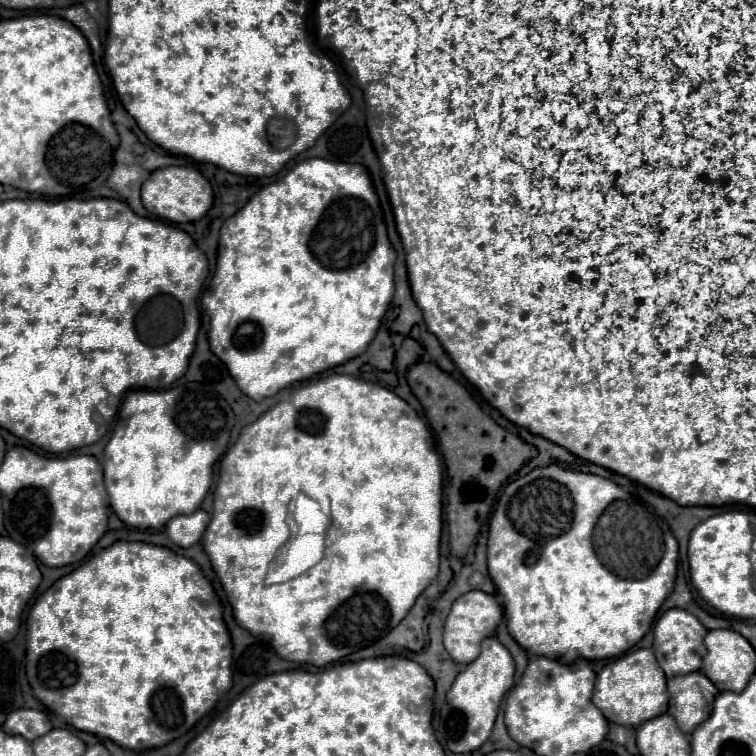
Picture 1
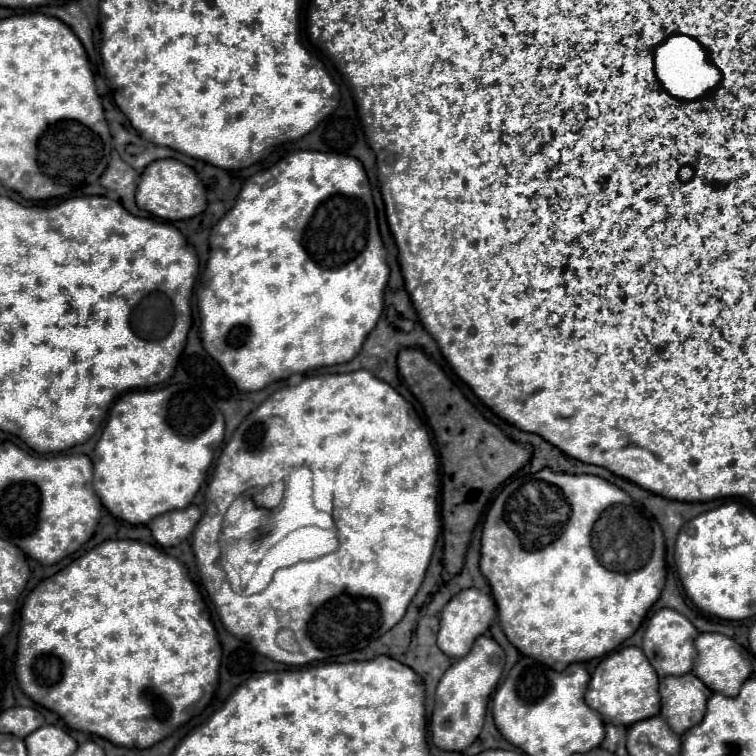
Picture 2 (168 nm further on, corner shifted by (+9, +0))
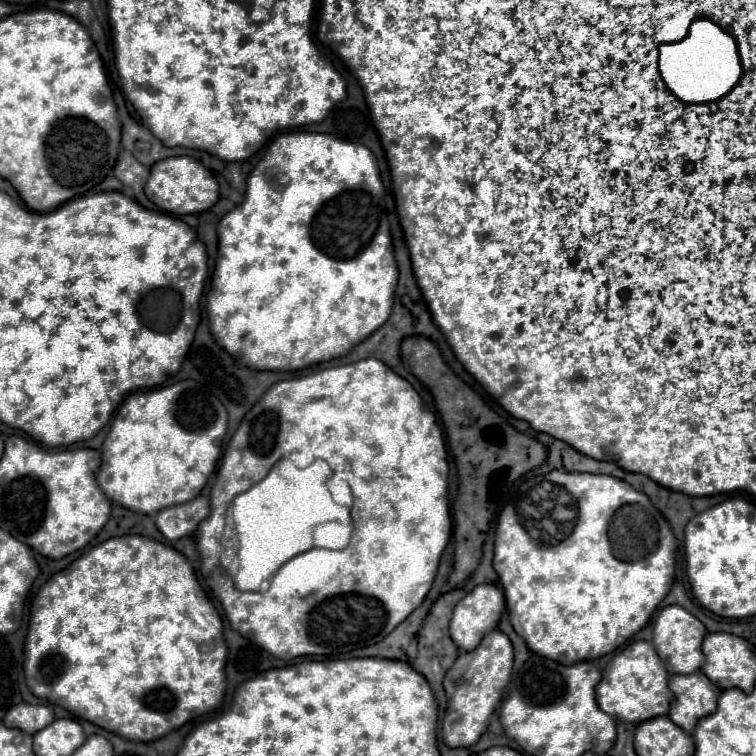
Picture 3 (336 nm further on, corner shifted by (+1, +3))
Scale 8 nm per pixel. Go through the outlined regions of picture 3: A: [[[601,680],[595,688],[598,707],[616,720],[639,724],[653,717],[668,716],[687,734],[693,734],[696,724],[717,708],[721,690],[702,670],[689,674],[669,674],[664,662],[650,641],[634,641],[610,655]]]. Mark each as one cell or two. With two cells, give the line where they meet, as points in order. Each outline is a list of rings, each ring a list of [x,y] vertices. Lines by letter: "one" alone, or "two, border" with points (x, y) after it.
A: two, border (669, 674), (668, 688), (672, 699), (670, 708), (666, 713), (667, 715)

